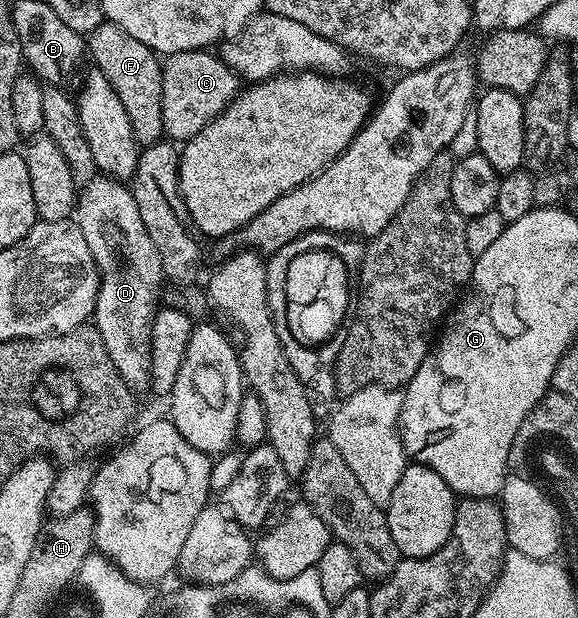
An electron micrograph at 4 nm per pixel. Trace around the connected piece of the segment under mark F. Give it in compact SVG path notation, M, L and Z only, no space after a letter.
M104 23L86 38L86 48L93 60L94 68L101 70L105 79L117 91L117 99L125 106L129 115L129 127L133 127L133 135L140 146L156 145L164 136L161 119L161 83L163 82L163 66L160 58L145 43L133 39L121 27Z

